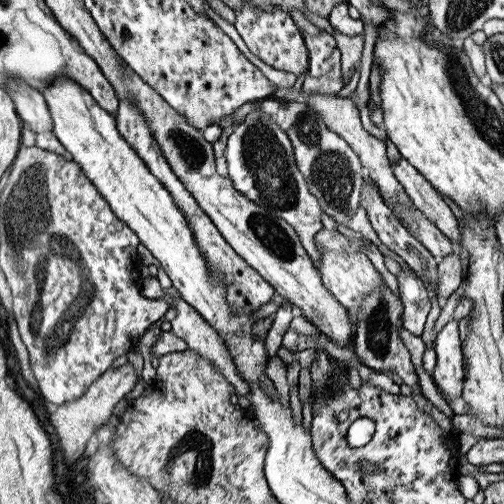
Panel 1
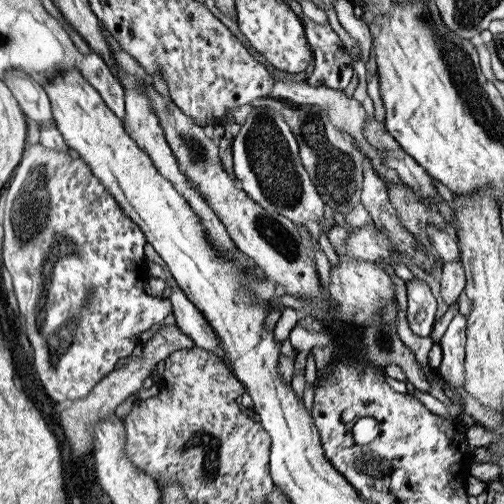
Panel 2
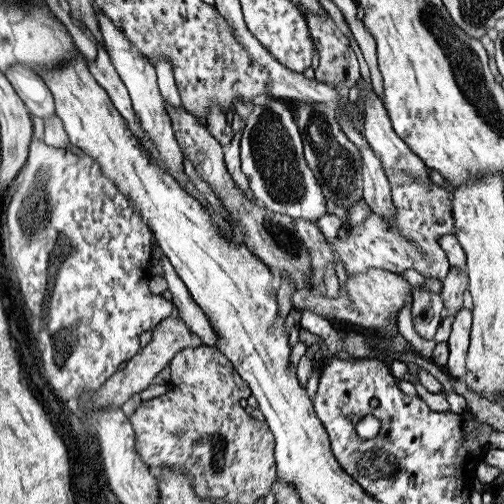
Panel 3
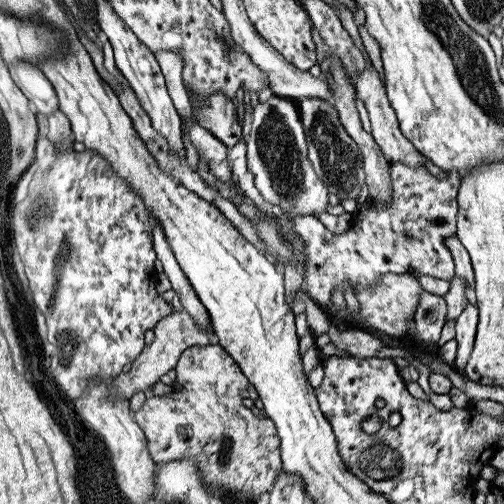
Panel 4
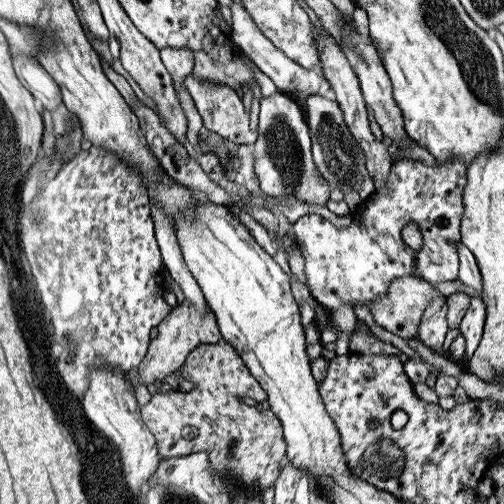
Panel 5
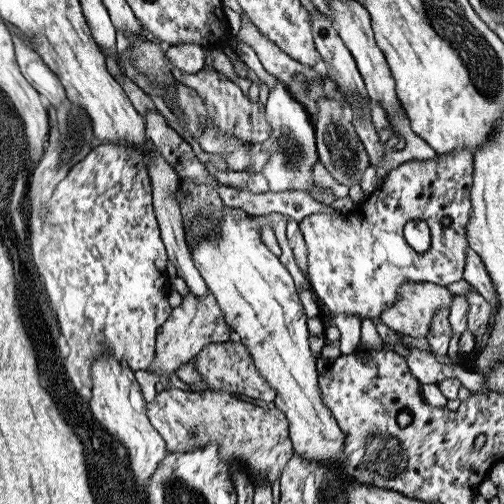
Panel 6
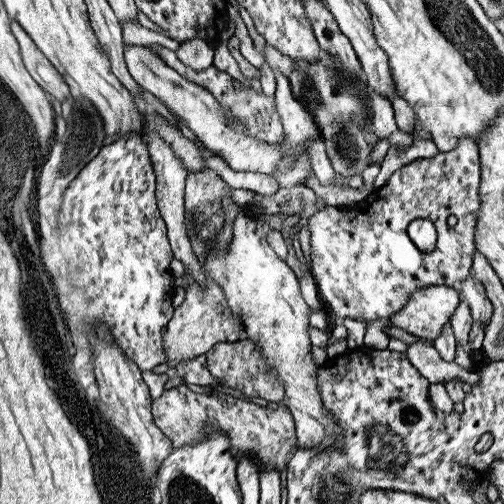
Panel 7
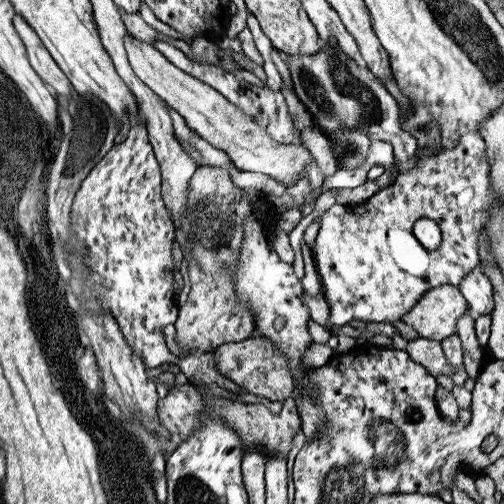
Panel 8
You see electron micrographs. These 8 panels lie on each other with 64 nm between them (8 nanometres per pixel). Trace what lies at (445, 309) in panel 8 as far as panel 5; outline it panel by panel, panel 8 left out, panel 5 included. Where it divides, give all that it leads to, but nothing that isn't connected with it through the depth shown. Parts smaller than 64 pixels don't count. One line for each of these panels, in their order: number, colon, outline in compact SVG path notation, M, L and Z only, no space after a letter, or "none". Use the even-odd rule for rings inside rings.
5: M403 276L399 280L393 280L391 282L391 288L387 290L387 296L379 298L373 306L371 306L371 314L373 314L373 320L377 326L381 326L383 330L403 338L403 340L411 340L411 338L417 338L419 336L419 324L421 324L421 318L423 318L423 312L427 310L427 306L433 302L433 300L445 300L443 294L439 294L433 284L421 280L421 278L413 278L413 276Z
6: M409 282L409 284L403 284L399 288L399 300L391 308L385 308L379 318L395 334L411 336L411 338L427 338L437 312L449 310L453 300L455 300L455 294L451 294L447 290L447 286L437 286L431 282L423 282L423 284Z
7: M453 286L419 288L399 312L389 316L389 322L413 338L433 342L445 326L451 326L459 302L459 292Z

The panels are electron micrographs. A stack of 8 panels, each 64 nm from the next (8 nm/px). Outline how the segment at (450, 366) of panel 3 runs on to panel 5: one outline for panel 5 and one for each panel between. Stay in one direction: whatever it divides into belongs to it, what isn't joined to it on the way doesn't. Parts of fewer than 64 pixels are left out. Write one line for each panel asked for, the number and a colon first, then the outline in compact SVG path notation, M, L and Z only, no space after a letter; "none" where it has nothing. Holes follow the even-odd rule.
4: M471 304L463 310L461 318L455 320L455 340L457 340L457 358L453 362L453 368L463 374L463 368L467 366L467 360L473 352L473 344L477 340L477 326L479 326L479 310L477 304Z
5: M469 296L469 308L459 324L459 332L465 338L465 358L471 358L477 346L481 344L481 336L485 330L485 320L487 320L487 308L481 296Z

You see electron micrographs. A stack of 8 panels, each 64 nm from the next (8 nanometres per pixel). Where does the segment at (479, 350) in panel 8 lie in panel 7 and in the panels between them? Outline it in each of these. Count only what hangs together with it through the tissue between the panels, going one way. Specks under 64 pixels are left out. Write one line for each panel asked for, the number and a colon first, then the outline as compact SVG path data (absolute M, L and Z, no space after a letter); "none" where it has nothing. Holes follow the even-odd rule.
7: M461 300L459 306L457 306L457 312L455 316L451 318L451 332L455 334L457 338L457 350L455 350L455 364L463 366L467 372L479 372L481 366L477 366L477 362L471 362L471 354L475 350L469 348L469 330L473 326L473 320L471 320L471 314L469 314L469 308L467 308L467 302Z

